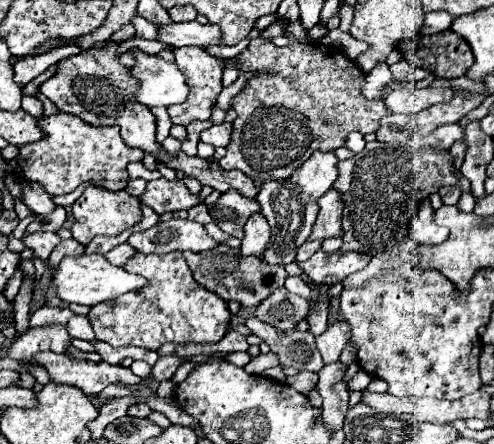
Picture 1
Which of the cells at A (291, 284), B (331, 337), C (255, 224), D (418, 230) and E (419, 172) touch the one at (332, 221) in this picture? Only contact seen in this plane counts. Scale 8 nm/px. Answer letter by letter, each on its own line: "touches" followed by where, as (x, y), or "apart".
A: apart
B: apart
C: apart
D: apart
E: touches (342, 209)

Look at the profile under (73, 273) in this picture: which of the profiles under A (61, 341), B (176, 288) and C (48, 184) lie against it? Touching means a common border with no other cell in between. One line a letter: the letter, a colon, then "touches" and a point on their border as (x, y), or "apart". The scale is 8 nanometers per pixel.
A: apart
B: touches (126, 291)
C: apart

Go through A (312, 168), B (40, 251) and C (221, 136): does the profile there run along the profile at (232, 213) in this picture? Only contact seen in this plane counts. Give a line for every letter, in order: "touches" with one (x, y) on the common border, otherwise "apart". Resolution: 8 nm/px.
A: touches (259, 204)
B: apart
C: apart

